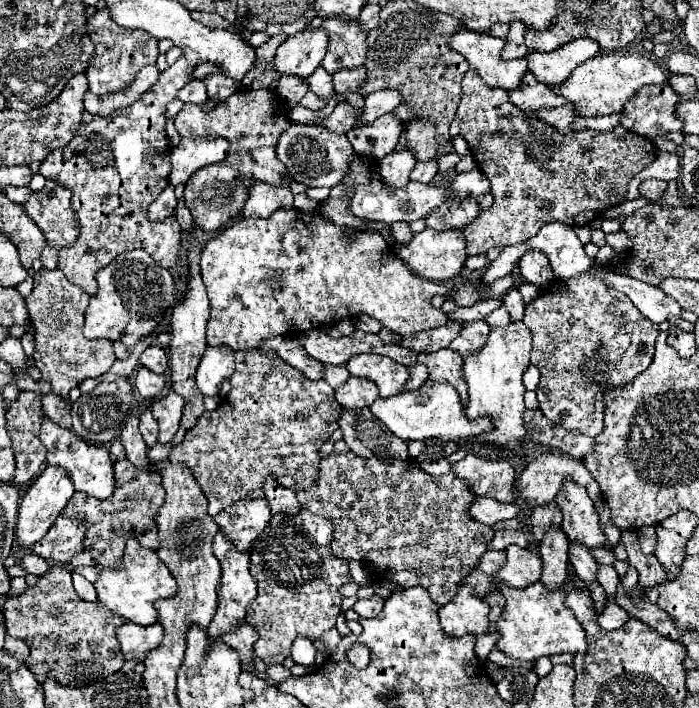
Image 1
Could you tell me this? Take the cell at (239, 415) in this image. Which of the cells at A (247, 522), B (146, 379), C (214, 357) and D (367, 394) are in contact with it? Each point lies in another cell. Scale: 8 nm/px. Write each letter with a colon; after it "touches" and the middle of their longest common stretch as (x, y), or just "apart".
A: touches (237, 501)
B: apart
C: touches (235, 365)
D: touches (336, 399)

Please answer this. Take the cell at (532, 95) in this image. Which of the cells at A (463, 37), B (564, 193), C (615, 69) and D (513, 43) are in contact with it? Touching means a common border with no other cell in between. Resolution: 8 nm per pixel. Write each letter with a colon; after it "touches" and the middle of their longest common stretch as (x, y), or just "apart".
A: touches (522, 83)
B: touches (516, 105)
C: touches (559, 94)
D: apart

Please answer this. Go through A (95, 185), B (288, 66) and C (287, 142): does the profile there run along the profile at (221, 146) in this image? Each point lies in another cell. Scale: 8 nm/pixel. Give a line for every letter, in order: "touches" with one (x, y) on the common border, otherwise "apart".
A: touches (170, 165)
B: apart
C: apart

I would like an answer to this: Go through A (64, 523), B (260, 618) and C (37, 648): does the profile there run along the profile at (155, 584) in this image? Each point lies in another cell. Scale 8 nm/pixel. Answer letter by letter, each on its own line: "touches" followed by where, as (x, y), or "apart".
A: apart
B: apart
C: touches (109, 610)

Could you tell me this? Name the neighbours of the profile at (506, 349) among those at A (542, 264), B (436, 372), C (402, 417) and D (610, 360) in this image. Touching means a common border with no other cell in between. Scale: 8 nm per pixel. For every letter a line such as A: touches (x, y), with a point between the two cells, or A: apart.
A: apart
B: touches (464, 380)
C: touches (480, 416)
D: touches (531, 339)

